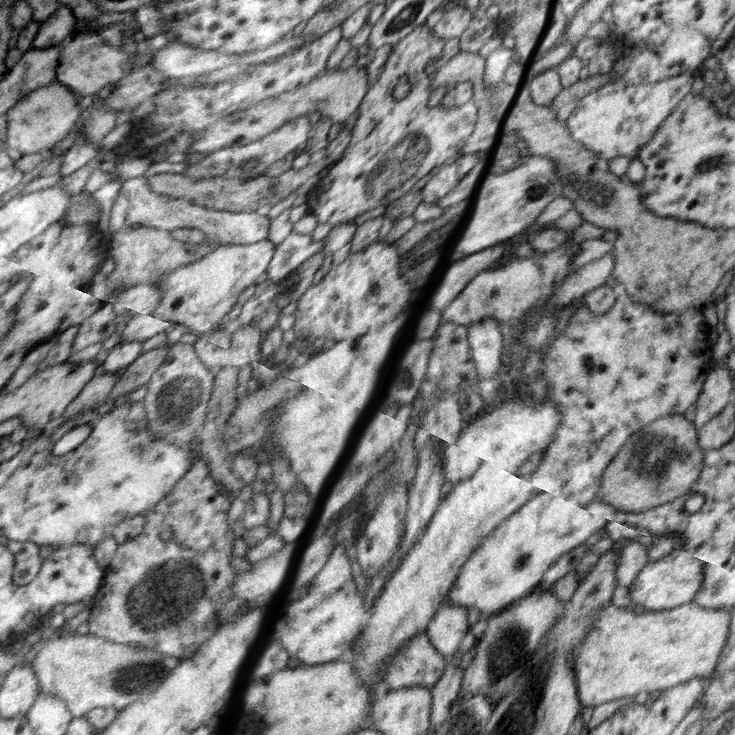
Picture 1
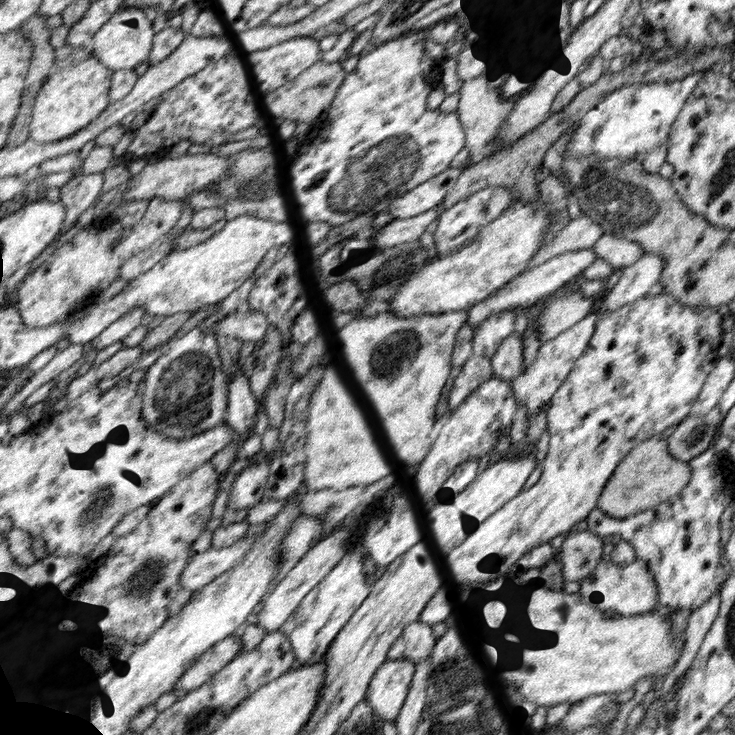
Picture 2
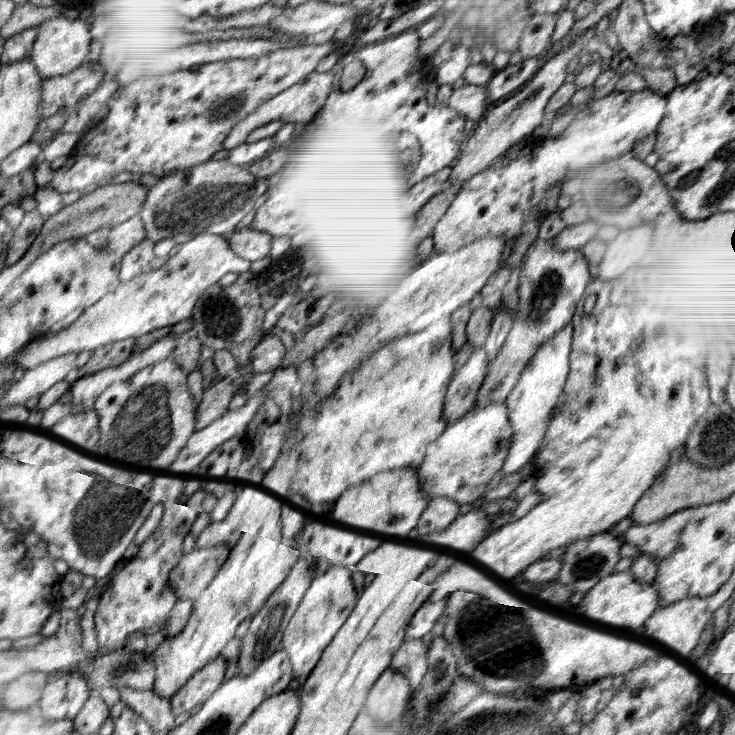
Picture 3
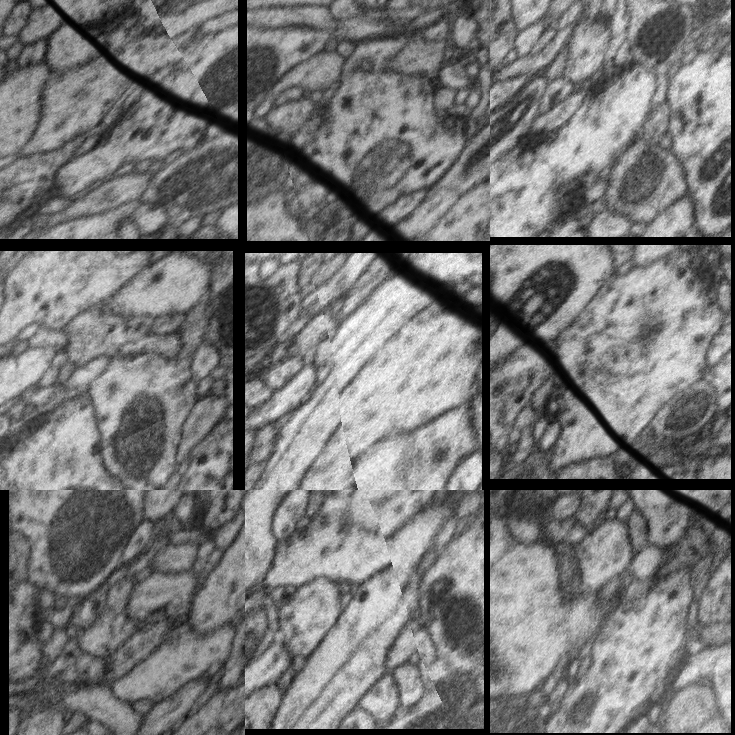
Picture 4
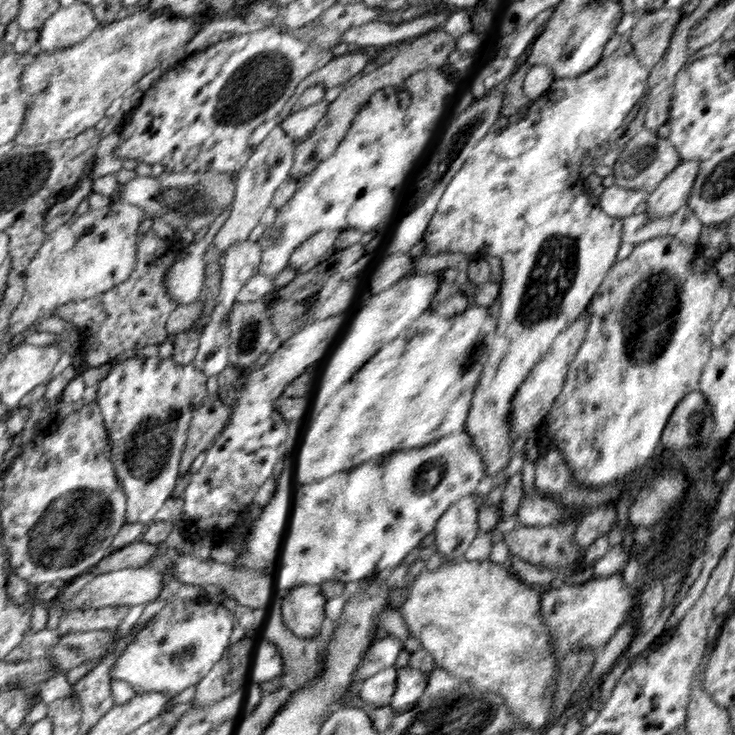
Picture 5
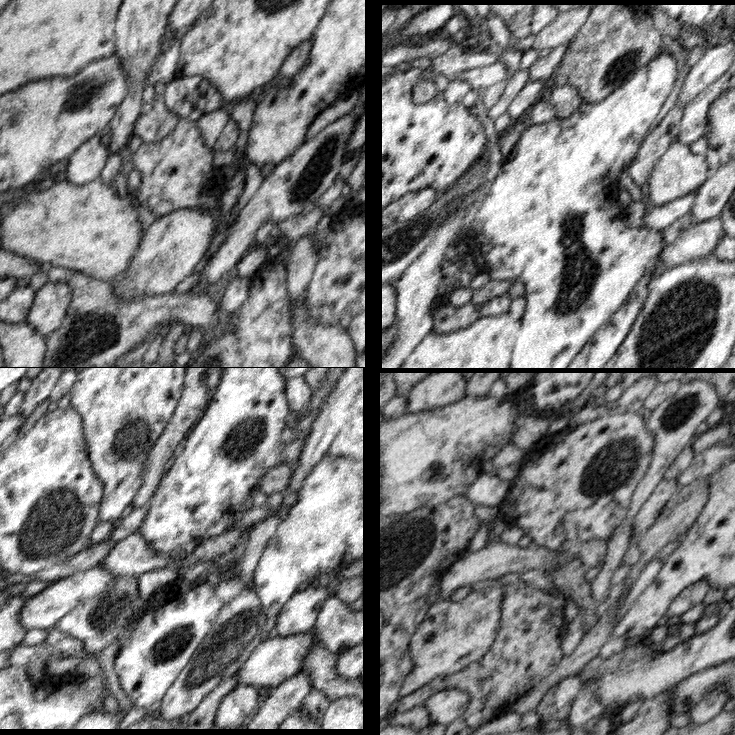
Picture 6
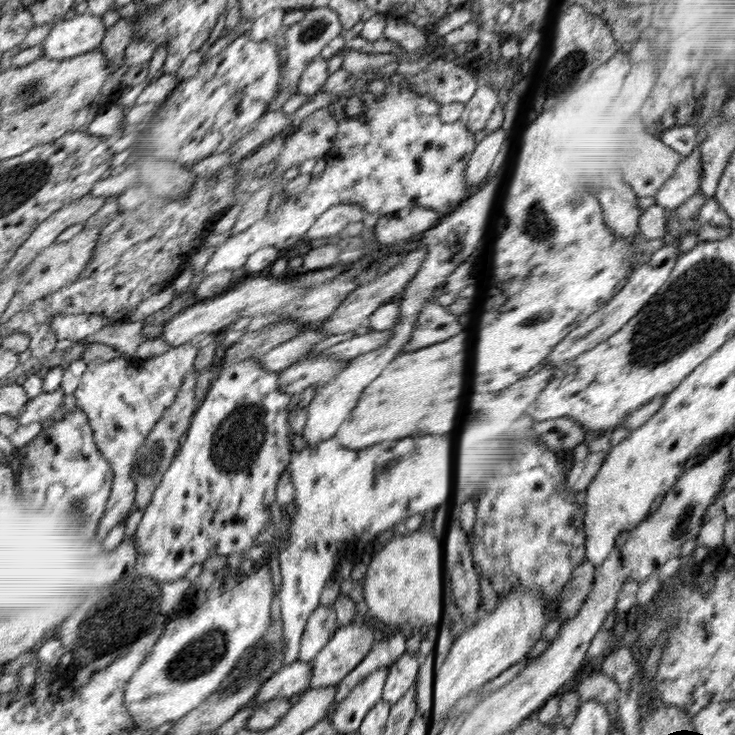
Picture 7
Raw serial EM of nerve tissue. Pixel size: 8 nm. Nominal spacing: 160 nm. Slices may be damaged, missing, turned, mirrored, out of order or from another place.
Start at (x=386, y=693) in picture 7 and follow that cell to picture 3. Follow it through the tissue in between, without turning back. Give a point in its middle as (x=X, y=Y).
(x=390, y=695)

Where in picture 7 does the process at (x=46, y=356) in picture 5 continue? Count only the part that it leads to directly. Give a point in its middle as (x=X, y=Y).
(x=3, y=359)

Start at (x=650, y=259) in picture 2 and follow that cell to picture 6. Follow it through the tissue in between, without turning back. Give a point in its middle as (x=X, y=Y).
(x=716, y=192)

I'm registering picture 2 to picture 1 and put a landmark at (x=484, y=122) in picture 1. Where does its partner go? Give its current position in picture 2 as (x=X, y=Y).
(x=475, y=134)

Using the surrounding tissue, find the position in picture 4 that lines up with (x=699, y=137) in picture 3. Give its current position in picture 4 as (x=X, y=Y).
(x=709, y=120)

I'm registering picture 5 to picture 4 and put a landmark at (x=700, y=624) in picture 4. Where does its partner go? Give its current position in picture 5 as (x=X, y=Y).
(x=715, y=690)

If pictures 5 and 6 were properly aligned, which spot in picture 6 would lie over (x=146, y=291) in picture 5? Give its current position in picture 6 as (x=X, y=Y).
(x=521, y=657)

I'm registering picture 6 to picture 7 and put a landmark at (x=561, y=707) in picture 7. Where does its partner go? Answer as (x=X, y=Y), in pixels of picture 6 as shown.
(x=193, y=340)

